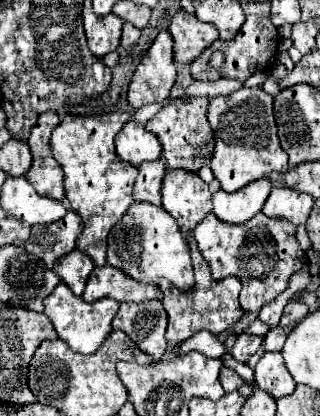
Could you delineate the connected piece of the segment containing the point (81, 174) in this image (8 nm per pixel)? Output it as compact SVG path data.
M112 111L112 113L100 113L100 115L74 115L66 113L60 125L52 131L52 153L56 155L58 163L64 167L64 189L70 209L76 209L76 213L84 221L84 229L80 237L76 239L76 247L92 257L96 265L106 263L106 237L110 229L116 225L116 221L124 215L124 211L132 205L132 187L138 175L138 169L130 163L124 163L114 147L114 137L120 133L124 123L130 119L130 113L126 111Z

